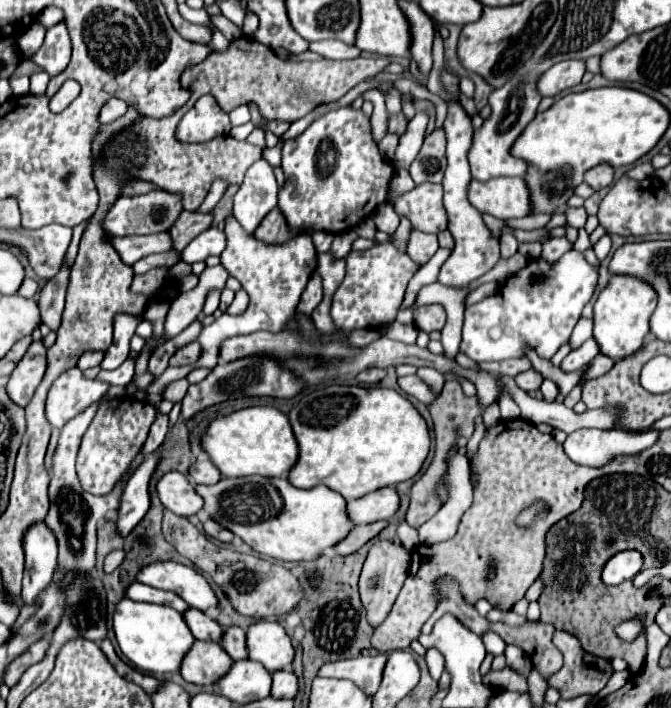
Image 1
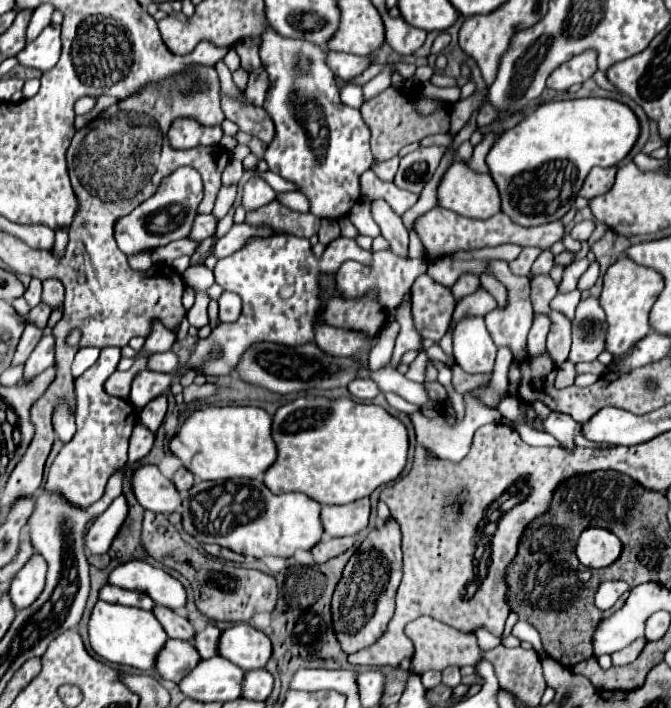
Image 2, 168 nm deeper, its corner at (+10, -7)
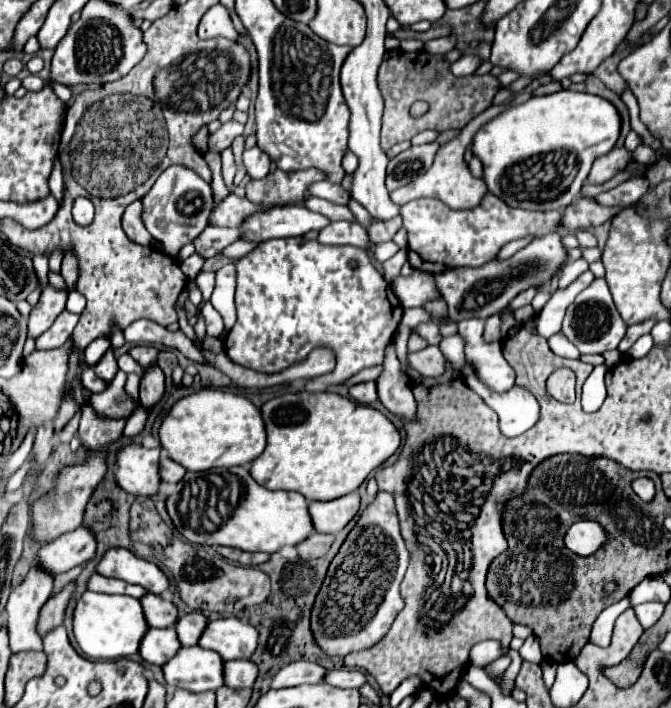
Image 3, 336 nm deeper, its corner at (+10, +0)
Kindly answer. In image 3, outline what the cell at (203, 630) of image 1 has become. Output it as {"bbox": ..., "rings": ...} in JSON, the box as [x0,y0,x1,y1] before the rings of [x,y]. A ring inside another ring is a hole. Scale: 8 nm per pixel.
{"bbox":[140,593,178,627],"rings":[[[148,593],[140,599],[140,603],[150,627],[174,627],[174,621],[178,621],[176,605],[168,599],[162,599],[160,595]]]}

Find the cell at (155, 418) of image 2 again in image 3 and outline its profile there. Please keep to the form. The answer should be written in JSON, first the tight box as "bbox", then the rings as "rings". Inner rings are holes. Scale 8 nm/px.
{"bbox":[140,367,164,409],"rings":[[[148,367],[140,381],[140,403],[144,409],[152,409],[164,395],[164,373],[160,367]]]}

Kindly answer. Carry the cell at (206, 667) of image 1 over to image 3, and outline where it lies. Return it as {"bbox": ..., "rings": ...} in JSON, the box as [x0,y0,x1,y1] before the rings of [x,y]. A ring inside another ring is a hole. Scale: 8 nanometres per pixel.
{"bbox":[140,629,180,665],"rings":[[[150,629],[140,643],[140,655],[152,665],[164,665],[180,649],[174,629]]]}

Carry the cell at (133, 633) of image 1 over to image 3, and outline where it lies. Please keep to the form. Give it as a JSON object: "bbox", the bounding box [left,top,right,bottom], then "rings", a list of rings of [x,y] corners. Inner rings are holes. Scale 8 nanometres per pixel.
{"bbox":[74,591,150,659],"rings":[[[86,591],[74,609],[76,641],[82,653],[92,659],[120,659],[136,655],[148,629],[150,625],[146,625],[140,601],[128,595],[102,595]]]}

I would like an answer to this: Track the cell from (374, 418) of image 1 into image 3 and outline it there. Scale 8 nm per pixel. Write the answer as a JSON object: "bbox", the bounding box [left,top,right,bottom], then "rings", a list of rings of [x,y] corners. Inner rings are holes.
{"bbox":[252,393,402,501],"rings":[[[286,393],[264,403],[262,415],[266,423],[266,435],[270,437],[264,453],[252,461],[252,477],[266,489],[298,491],[308,501],[332,501],[348,495],[350,491],[356,491],[374,469],[378,469],[398,451],[402,443],[400,431],[384,413],[336,393]]]}

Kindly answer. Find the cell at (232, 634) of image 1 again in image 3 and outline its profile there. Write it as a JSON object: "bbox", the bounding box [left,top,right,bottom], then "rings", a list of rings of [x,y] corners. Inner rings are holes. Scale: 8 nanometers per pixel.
{"bbox":[176,611,208,647],"rings":[[[190,611],[190,613],[182,615],[176,623],[176,633],[178,633],[180,643],[184,647],[196,645],[198,637],[202,637],[206,625],[208,625],[208,619],[200,611]]]}

